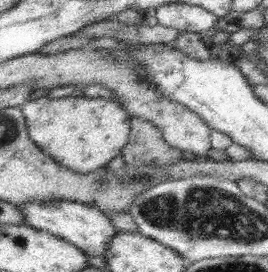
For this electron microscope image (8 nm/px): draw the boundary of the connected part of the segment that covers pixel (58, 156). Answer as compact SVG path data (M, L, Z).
M42 97L23 107L31 139L64 167L80 173L96 173L123 153L131 139L131 116L116 101L104 98Z

